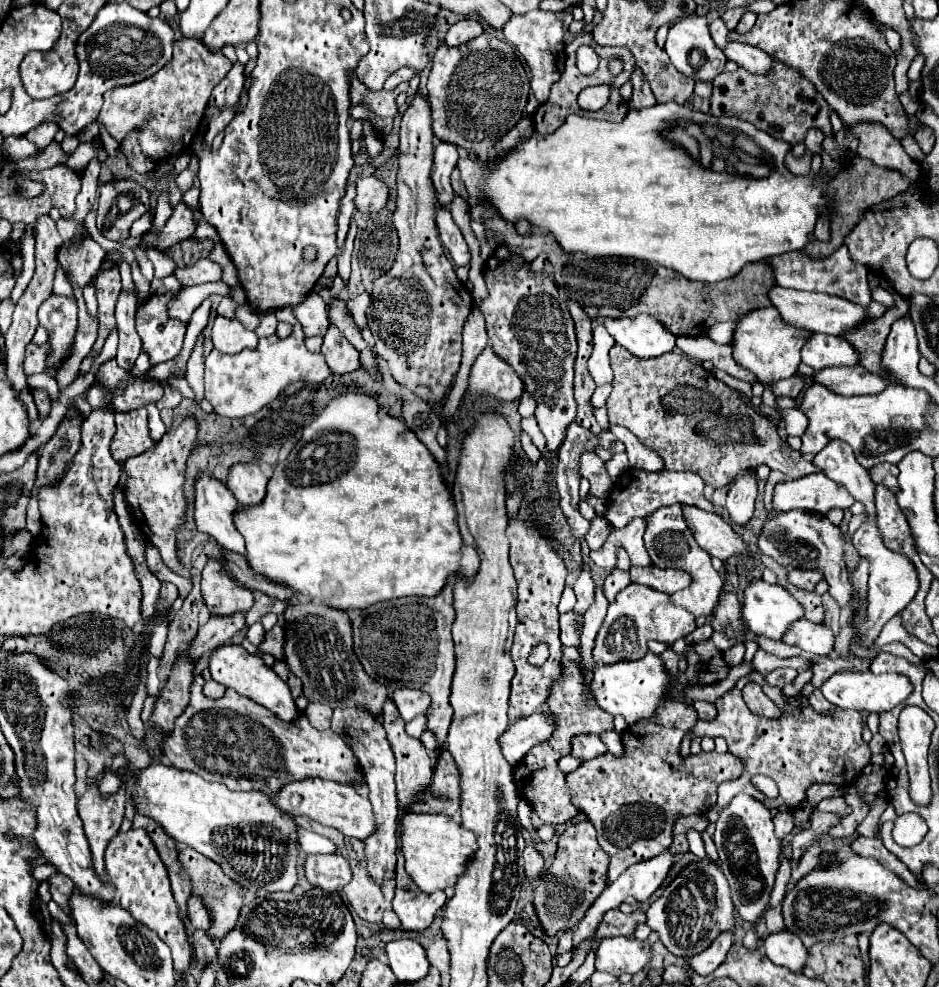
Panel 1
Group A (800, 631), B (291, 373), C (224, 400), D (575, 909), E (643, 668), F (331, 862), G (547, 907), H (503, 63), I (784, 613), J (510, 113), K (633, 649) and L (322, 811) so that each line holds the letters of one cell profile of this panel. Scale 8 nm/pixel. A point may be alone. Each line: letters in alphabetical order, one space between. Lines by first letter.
A
B C
D G
E
F
H J
I
K
L

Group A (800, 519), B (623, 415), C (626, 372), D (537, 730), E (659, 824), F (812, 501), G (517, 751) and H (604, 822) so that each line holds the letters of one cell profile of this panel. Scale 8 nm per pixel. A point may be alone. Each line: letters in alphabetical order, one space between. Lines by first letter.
A
B C
D G
E H
F

